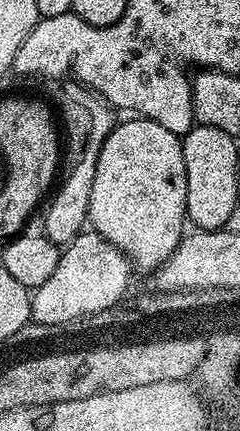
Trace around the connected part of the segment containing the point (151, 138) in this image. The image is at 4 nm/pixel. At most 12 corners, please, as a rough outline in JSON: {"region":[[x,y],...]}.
{"region":[[103,136],[88,223],[140,271],[186,234],[181,136]]}

